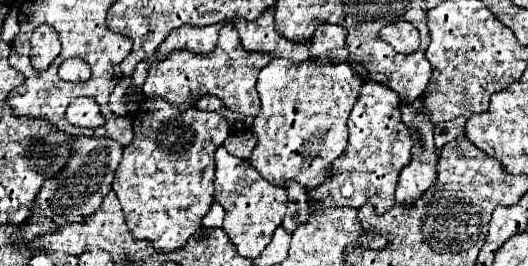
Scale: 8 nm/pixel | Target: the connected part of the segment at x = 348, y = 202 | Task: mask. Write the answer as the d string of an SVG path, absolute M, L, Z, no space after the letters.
M364 81L360 97L348 117L350 141L342 159L334 163L330 179L318 185L308 193L310 201L318 203L318 207L356 207L360 209L366 203L376 207L376 213L386 213L394 203L394 191L398 183L398 171L410 163L410 147L412 137L408 127L400 117L400 95L396 95L390 87L382 83Z

